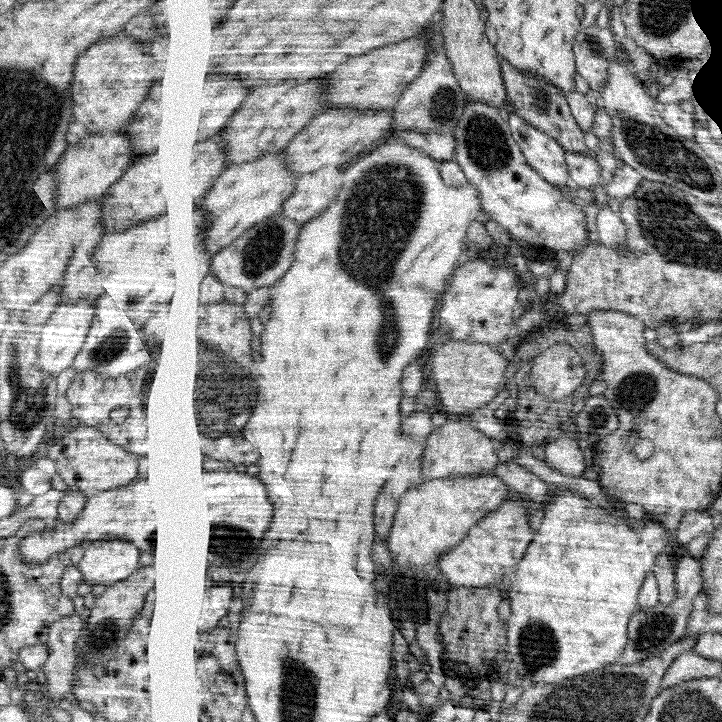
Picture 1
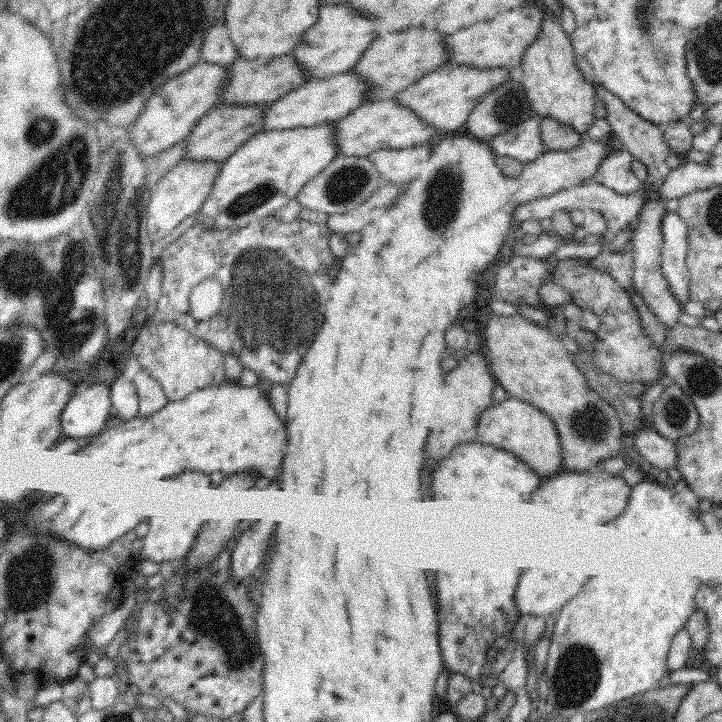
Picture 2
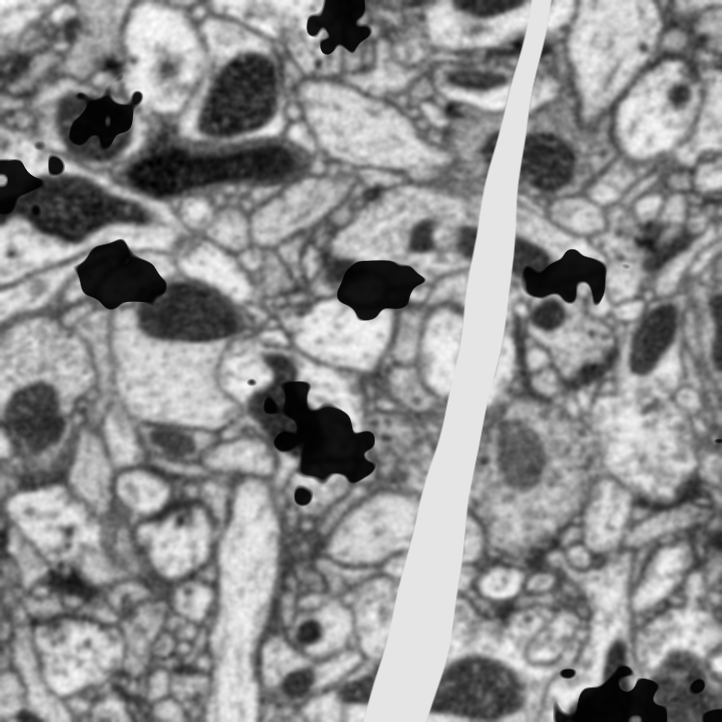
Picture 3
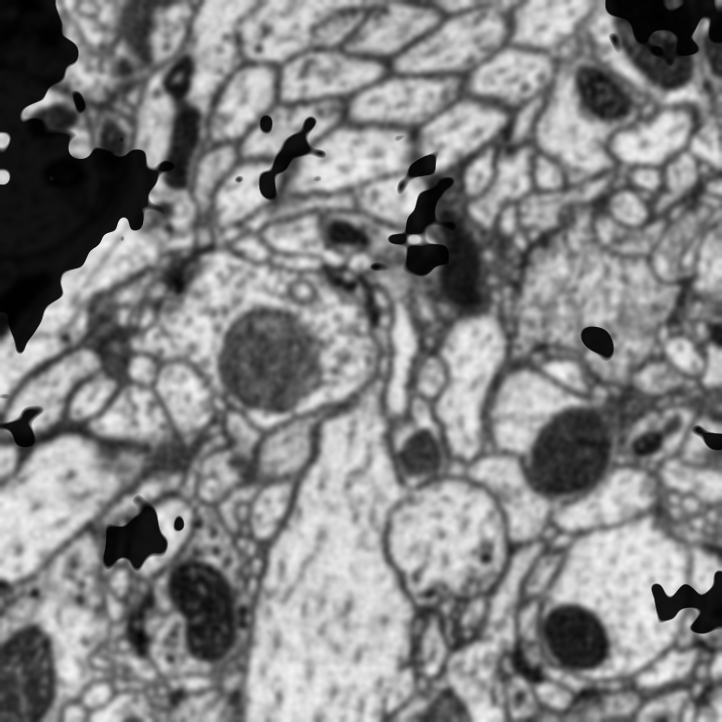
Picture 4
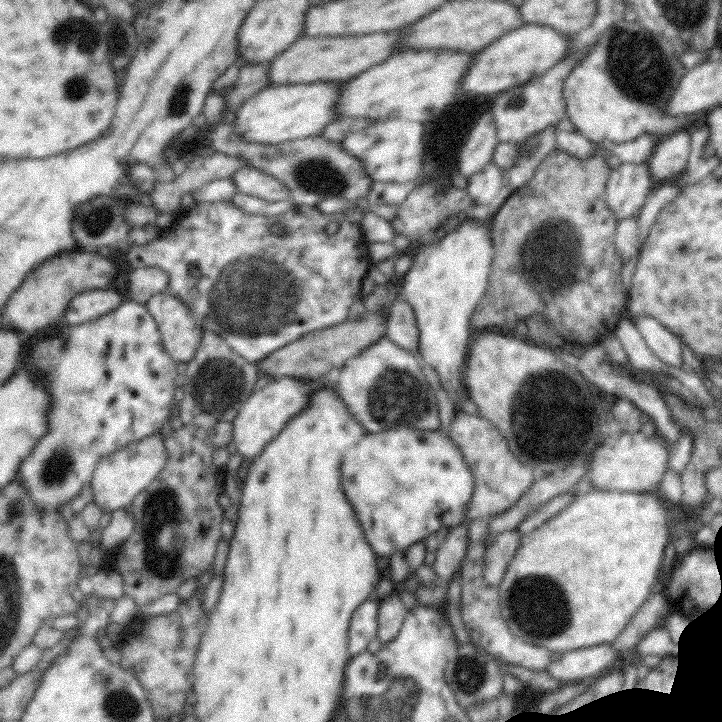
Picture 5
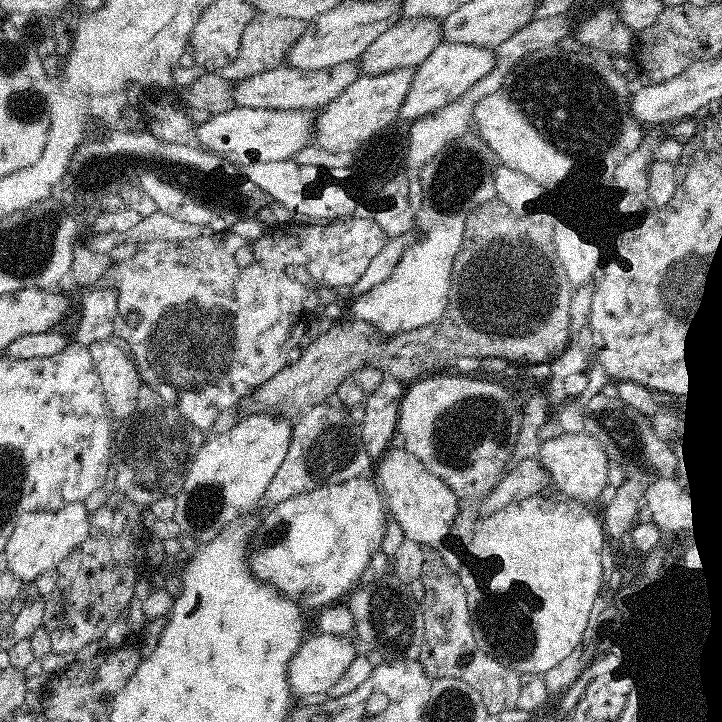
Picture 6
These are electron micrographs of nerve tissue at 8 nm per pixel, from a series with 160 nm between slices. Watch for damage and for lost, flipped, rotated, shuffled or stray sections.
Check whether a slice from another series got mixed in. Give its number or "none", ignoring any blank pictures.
3

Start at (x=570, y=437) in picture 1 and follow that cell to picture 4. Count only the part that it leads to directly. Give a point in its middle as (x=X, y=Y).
(x=713, y=487)

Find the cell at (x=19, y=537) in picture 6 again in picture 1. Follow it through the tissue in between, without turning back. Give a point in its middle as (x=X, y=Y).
(x=106, y=563)

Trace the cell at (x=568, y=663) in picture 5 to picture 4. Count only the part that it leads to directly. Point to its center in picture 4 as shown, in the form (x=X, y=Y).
(x=674, y=668)

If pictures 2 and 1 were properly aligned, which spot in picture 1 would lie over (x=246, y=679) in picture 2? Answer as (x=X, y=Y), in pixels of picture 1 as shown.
(x=225, y=700)

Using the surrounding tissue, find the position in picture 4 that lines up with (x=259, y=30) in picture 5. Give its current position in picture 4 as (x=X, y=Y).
(x=257, y=81)

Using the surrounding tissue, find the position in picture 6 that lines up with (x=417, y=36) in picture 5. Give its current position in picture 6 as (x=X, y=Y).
(x=331, y=85)

